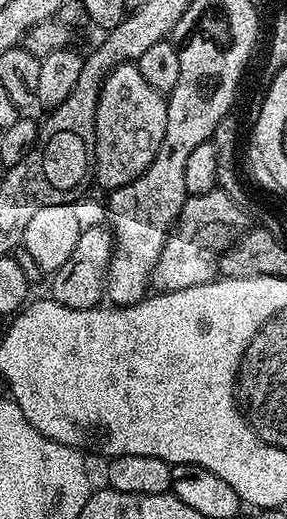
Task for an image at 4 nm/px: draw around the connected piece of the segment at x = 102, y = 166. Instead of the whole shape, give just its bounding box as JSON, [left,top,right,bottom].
[94,64,167,192]

